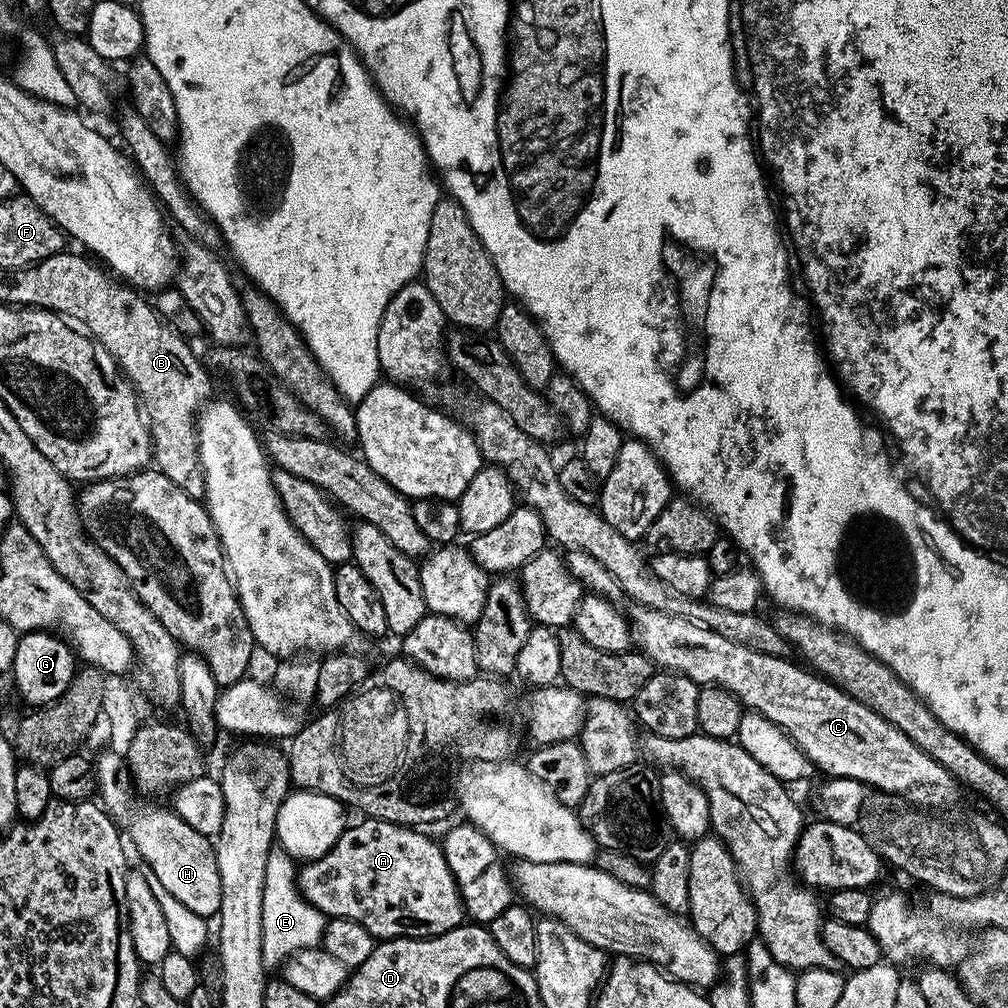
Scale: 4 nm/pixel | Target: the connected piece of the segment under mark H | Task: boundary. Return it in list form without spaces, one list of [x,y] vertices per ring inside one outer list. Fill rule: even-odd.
[[[112,748],[101,751],[94,760],[96,766],[96,784],[97,793],[106,813],[112,817],[117,824],[117,827],[125,830],[129,843],[134,844],[137,852],[144,858],[145,862],[152,867],[151,875],[155,883],[163,886],[163,889],[168,893],[174,895],[178,902],[186,906],[188,910],[198,914],[204,919],[211,919],[215,917],[221,908],[222,900],[222,884],[221,874],[218,873],[218,864],[216,858],[215,845],[213,841],[200,832],[196,832],[182,820],[179,815],[169,807],[160,808],[156,804],[138,804],[136,805],[136,798],[132,795],[134,793],[134,786],[131,779],[126,776],[118,778],[118,773],[123,773],[124,758],[114,751]]]

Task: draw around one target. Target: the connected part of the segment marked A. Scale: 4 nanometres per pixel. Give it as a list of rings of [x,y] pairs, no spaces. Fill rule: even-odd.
[[[371,818],[361,819],[361,824],[345,827],[344,832],[338,838],[338,842],[334,842],[334,846],[326,854],[322,854],[317,860],[307,861],[299,869],[298,872],[298,887],[305,898],[311,902],[312,905],[323,912],[325,917],[335,918],[341,916],[347,920],[358,922],[362,926],[366,926],[366,930],[373,938],[380,940],[399,940],[401,938],[427,938],[430,936],[441,936],[443,932],[449,932],[455,928],[460,927],[465,923],[466,913],[464,911],[464,902],[460,898],[460,891],[456,885],[454,874],[450,870],[450,866],[444,857],[443,847],[439,843],[436,844],[428,836],[423,836],[423,831],[417,830],[412,826],[405,826],[402,824],[391,824],[385,820],[374,820]]]

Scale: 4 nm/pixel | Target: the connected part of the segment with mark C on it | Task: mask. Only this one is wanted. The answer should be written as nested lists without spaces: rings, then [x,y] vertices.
[[[633,603],[630,608],[632,609],[627,609],[626,615],[630,621],[635,647],[649,656],[657,669],[681,672],[698,685],[715,686],[734,693],[745,709],[770,718],[770,722],[780,727],[806,754],[813,769],[820,771],[821,768],[825,777],[850,778],[869,789],[877,788],[880,794],[891,794],[897,798],[905,796],[909,805],[919,806],[924,810],[940,810],[943,804],[955,802],[958,783],[950,770],[946,770],[946,766],[934,762],[934,758],[930,758],[930,754],[910,742],[910,738],[906,738],[906,734],[902,734],[898,726],[886,722],[886,718],[879,716],[873,708],[862,706],[862,702],[858,702],[853,696],[846,694],[843,688],[825,680],[823,676],[799,663],[791,664],[791,659],[748,649],[724,638],[722,634],[716,634],[706,625],[687,620],[686,617],[660,613],[637,603]]]

